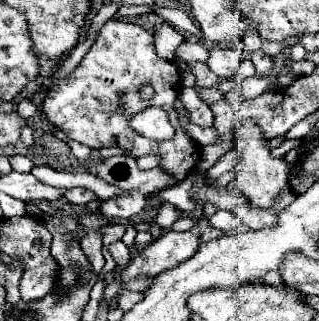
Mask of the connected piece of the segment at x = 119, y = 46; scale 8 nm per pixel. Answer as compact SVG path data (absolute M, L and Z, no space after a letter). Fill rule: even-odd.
M109 20L101 32L97 42L91 46L91 50L85 54L81 64L53 90L47 92L43 100L43 112L49 118L49 122L63 130L71 140L91 146L91 148L103 148L103 146L119 146L129 156L139 158L143 154L161 154L161 168L183 180L189 170L195 168L201 148L197 142L193 142L181 128L177 120L177 112L173 110L173 102L177 100L177 92L181 88L181 74L177 66L169 60L163 60L155 52L153 34L147 32L141 26L127 24L121 20ZM151 84L155 94L151 100L143 100L139 90ZM123 90L123 106L119 106L117 92ZM147 106L159 106L167 112L171 126L175 128L175 136L171 140L149 140L145 136L139 136L129 124L127 116L147 108Z

